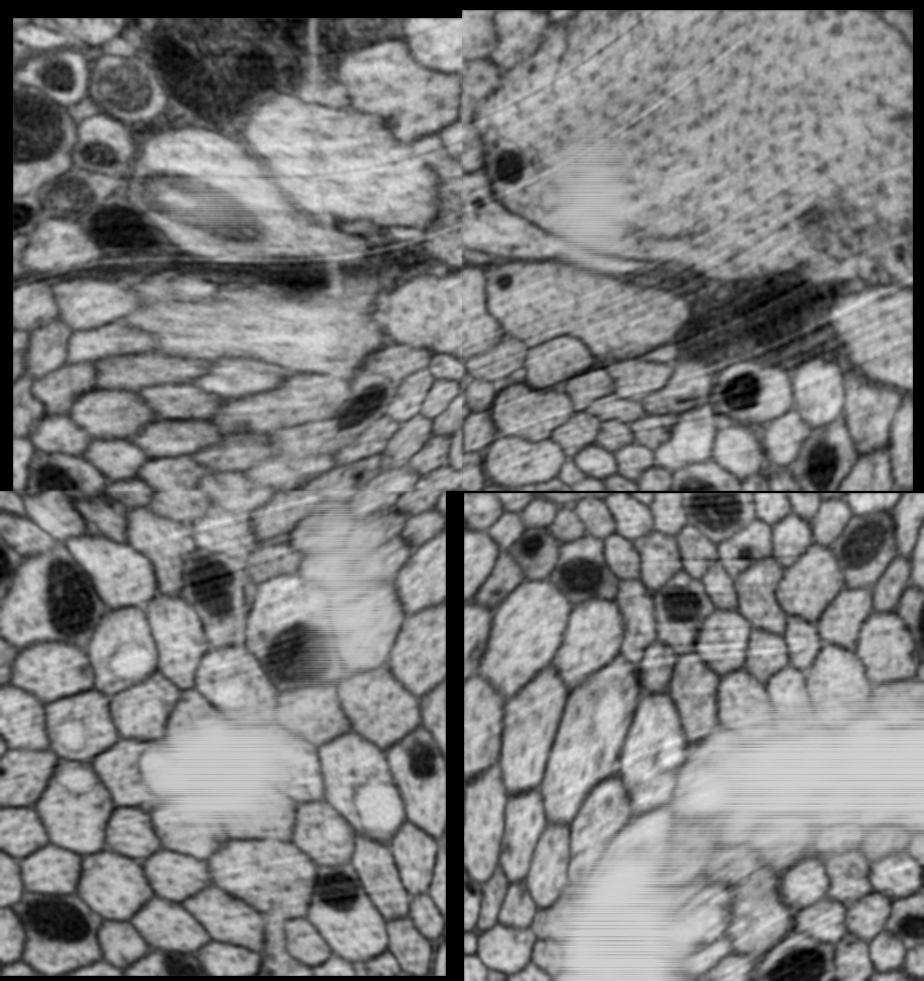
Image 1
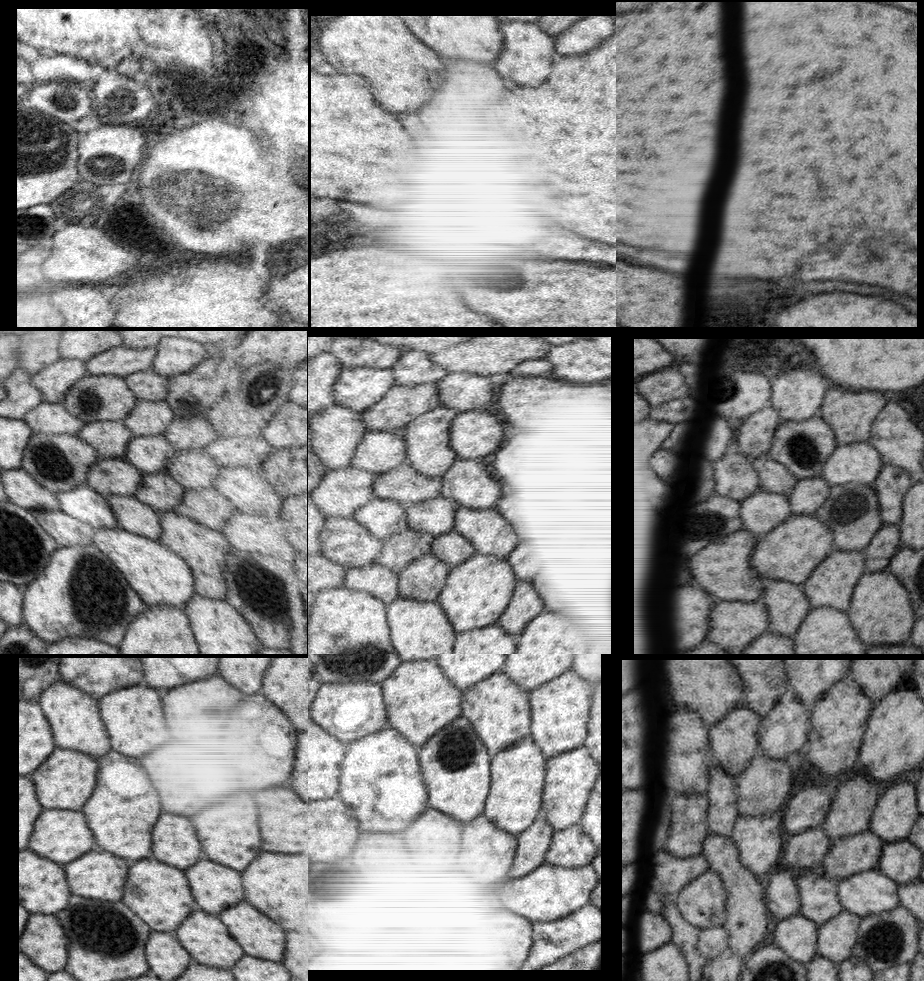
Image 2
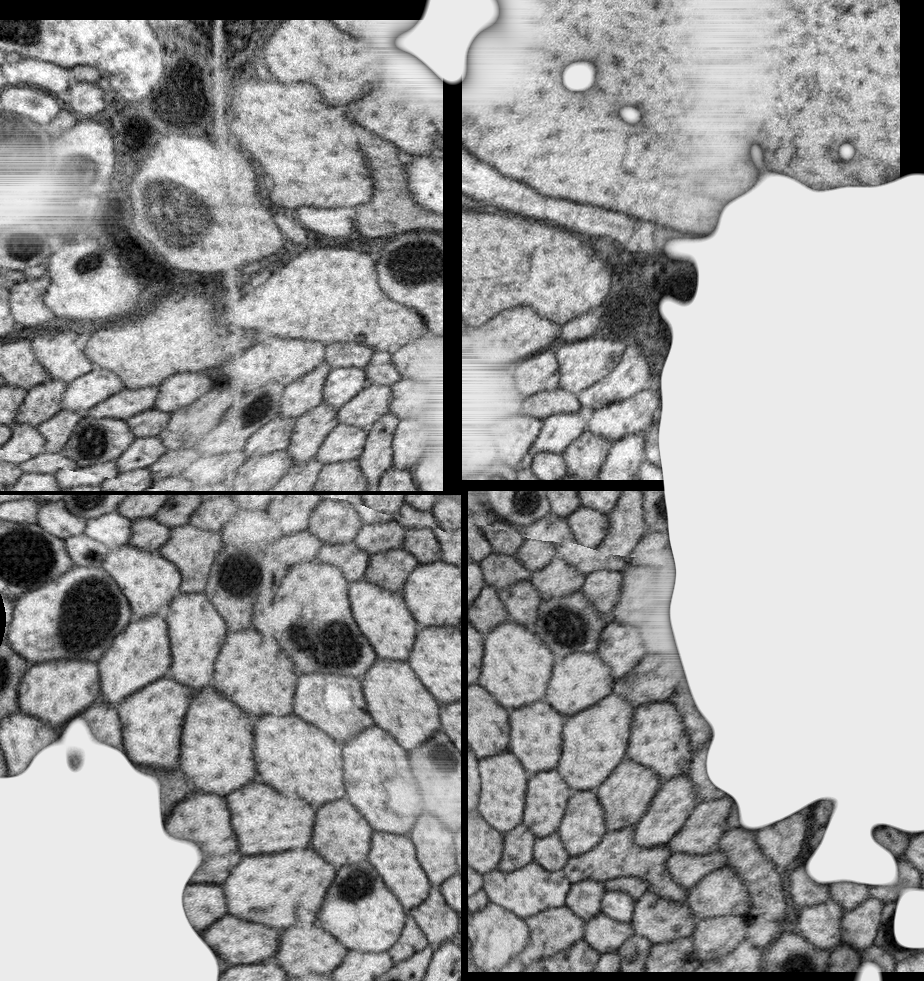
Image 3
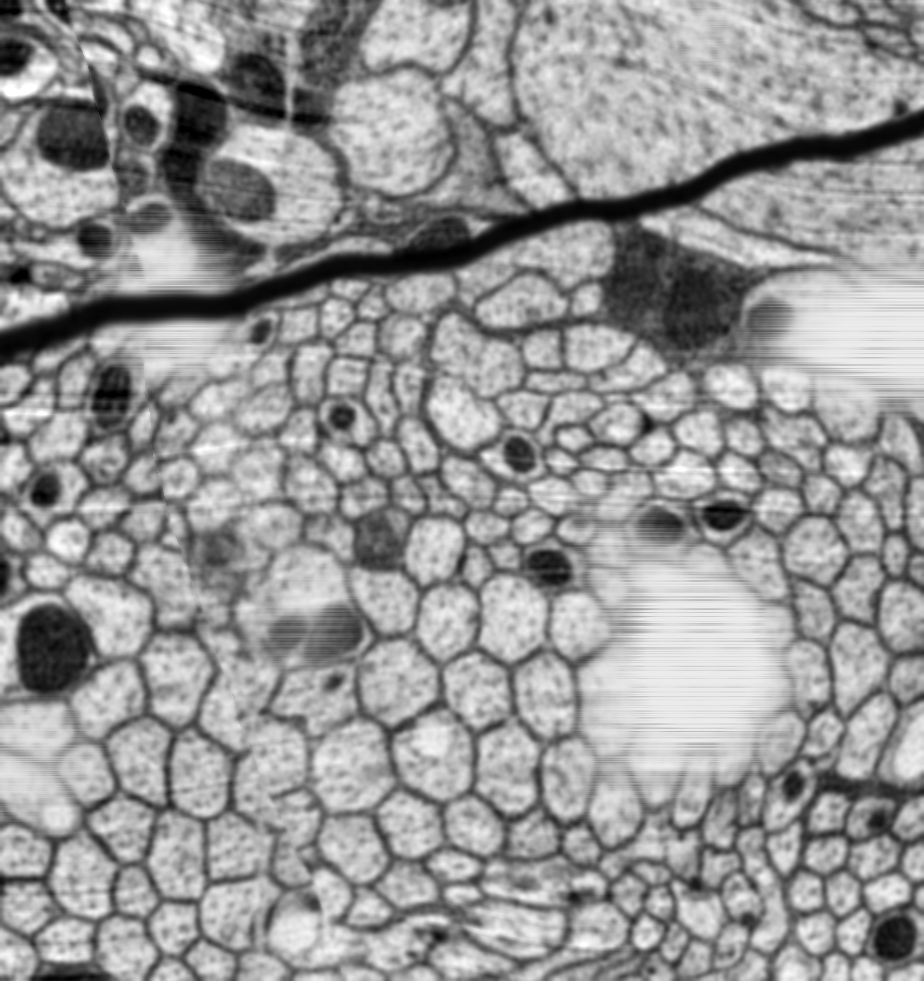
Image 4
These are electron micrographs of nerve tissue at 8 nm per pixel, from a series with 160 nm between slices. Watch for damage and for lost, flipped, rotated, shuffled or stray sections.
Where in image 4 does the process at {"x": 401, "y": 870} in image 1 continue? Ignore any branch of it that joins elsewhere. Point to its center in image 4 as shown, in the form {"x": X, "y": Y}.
{"x": 412, "y": 822}

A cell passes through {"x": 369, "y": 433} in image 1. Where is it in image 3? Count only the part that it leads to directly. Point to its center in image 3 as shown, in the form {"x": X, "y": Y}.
{"x": 276, "y": 435}

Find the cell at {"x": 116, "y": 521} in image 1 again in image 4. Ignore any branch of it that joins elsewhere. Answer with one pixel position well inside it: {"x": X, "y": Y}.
{"x": 109, "y": 554}

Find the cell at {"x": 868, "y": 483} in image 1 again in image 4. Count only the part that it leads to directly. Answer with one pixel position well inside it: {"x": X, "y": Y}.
{"x": 847, "y": 465}

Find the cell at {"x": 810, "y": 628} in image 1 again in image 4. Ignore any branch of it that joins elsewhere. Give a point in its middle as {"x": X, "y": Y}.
{"x": 819, "y": 616}

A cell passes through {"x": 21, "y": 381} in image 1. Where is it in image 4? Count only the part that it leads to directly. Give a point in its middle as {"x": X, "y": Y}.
{"x": 40, "y": 402}

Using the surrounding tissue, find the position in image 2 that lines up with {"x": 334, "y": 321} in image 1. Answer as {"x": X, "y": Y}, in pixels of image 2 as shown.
{"x": 249, "y": 295}

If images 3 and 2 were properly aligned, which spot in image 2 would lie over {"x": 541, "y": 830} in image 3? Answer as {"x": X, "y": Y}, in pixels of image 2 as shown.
{"x": 561, "y": 826}

